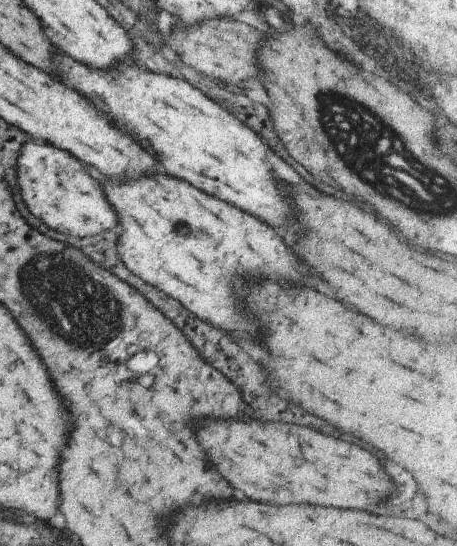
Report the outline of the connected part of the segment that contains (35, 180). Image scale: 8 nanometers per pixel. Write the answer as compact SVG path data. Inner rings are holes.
M25 143L17 155L17 187L29 213L49 229L71 237L97 235L115 225L115 213L107 205L99 183L65 151L45 143ZM31 181L31 193L29 193Z

